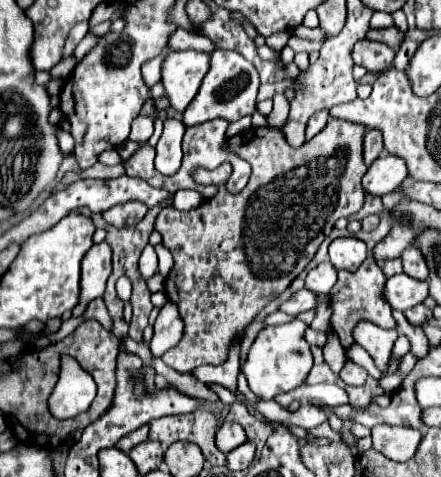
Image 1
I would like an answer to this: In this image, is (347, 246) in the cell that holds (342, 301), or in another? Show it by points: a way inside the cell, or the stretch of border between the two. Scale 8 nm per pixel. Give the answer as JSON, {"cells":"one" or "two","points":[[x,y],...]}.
{"cells":"two","points":[[338,270],[355,272],[363,264],[363,261],[365,261],[370,252]]}

